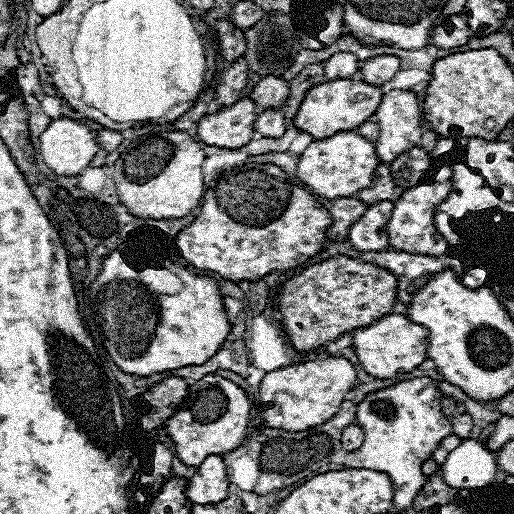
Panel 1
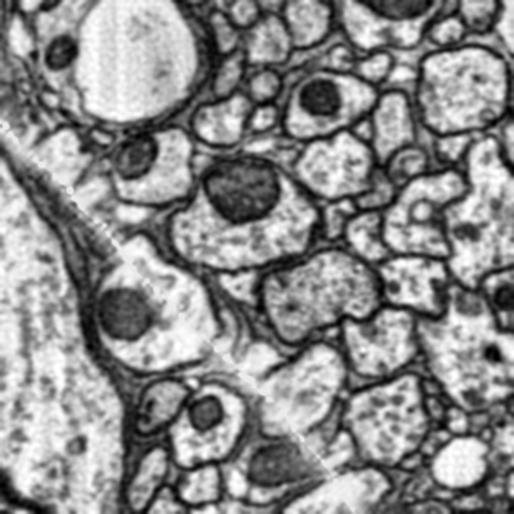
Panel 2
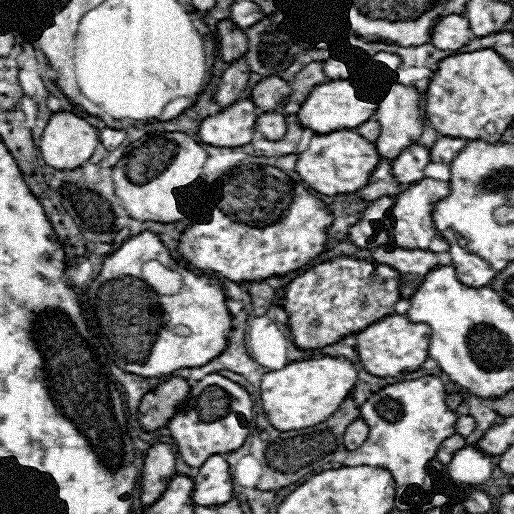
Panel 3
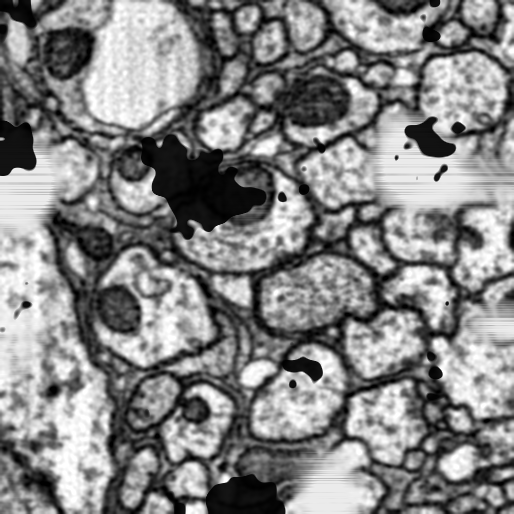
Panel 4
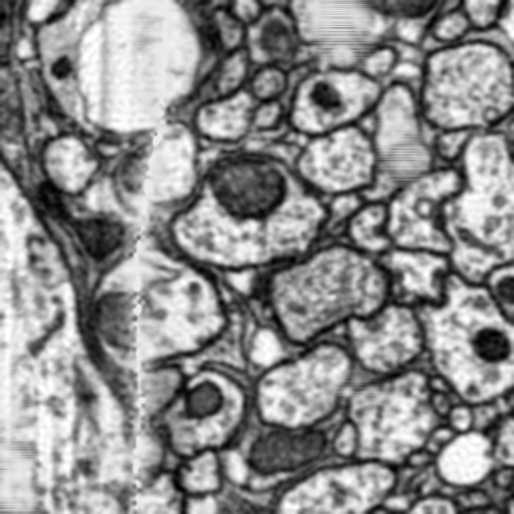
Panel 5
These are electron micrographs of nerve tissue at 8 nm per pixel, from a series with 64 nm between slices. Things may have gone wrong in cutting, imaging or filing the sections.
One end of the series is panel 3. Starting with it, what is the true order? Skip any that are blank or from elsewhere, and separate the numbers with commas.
3, 1, 5, 2, 4

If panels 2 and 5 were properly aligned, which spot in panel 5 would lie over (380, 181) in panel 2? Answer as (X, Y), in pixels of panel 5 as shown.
(384, 177)

